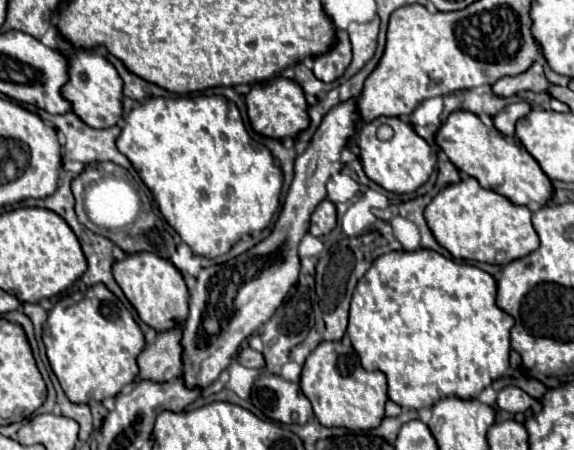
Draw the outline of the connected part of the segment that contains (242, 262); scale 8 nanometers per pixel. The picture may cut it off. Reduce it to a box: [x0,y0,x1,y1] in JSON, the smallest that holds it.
[182,99,360,387]

